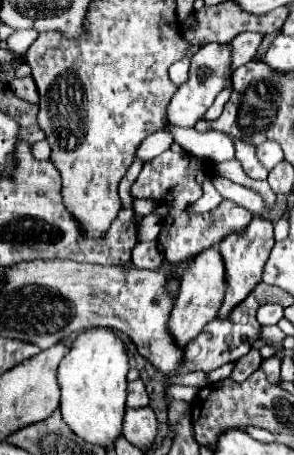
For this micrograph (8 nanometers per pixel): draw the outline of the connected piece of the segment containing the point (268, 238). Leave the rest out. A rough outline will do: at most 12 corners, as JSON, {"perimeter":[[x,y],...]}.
{"perimeter":[[254,217],[246,235],[220,243],[226,319],[262,281],[274,247],[272,223]]}

